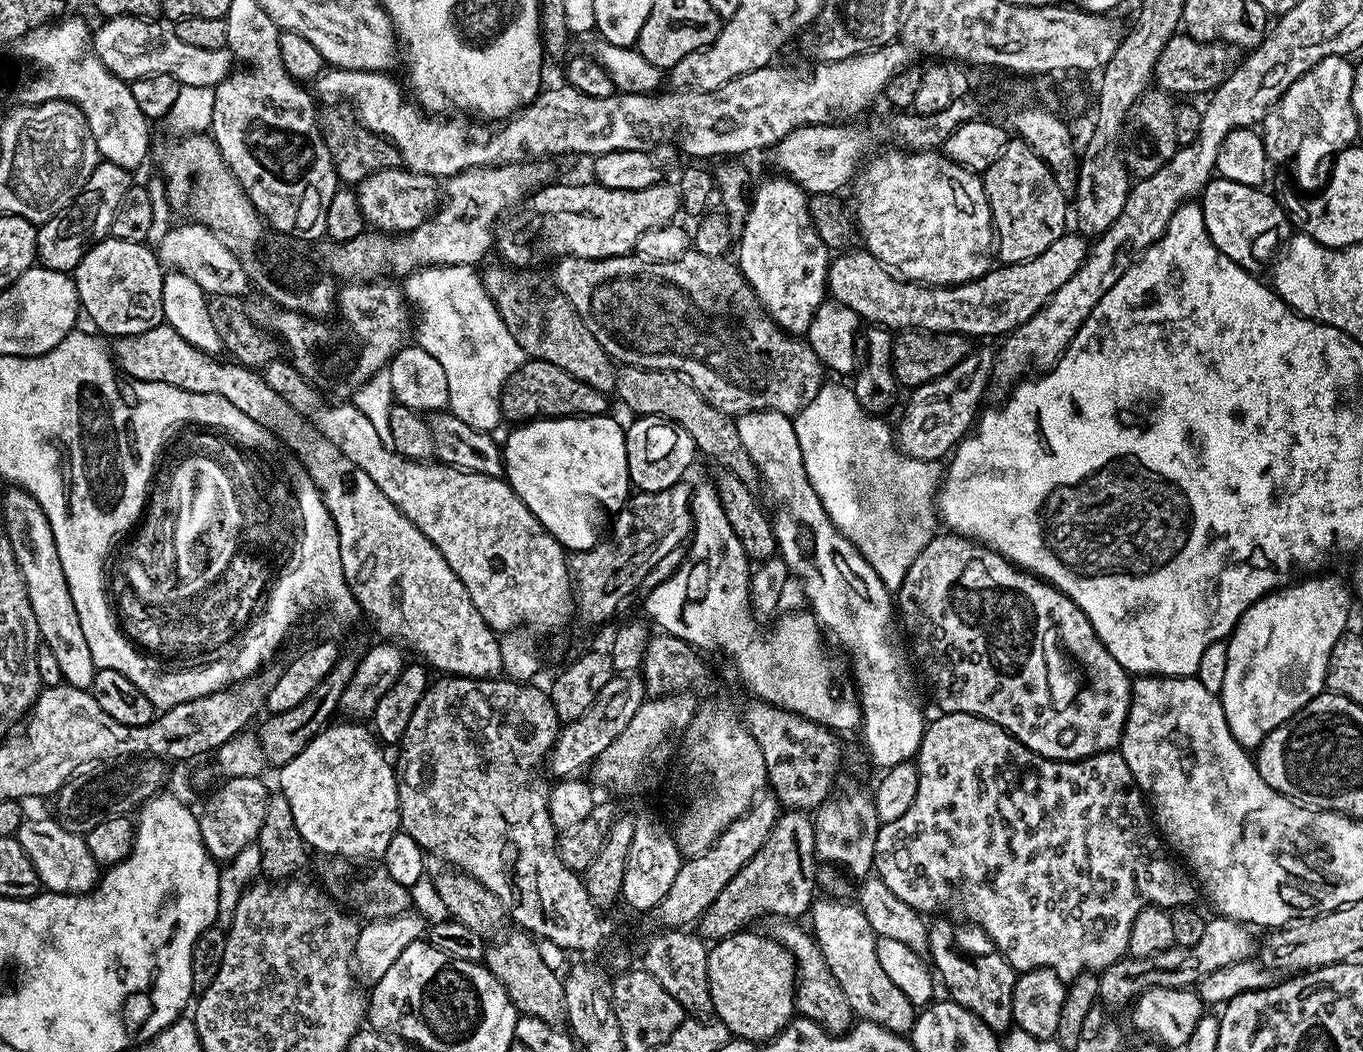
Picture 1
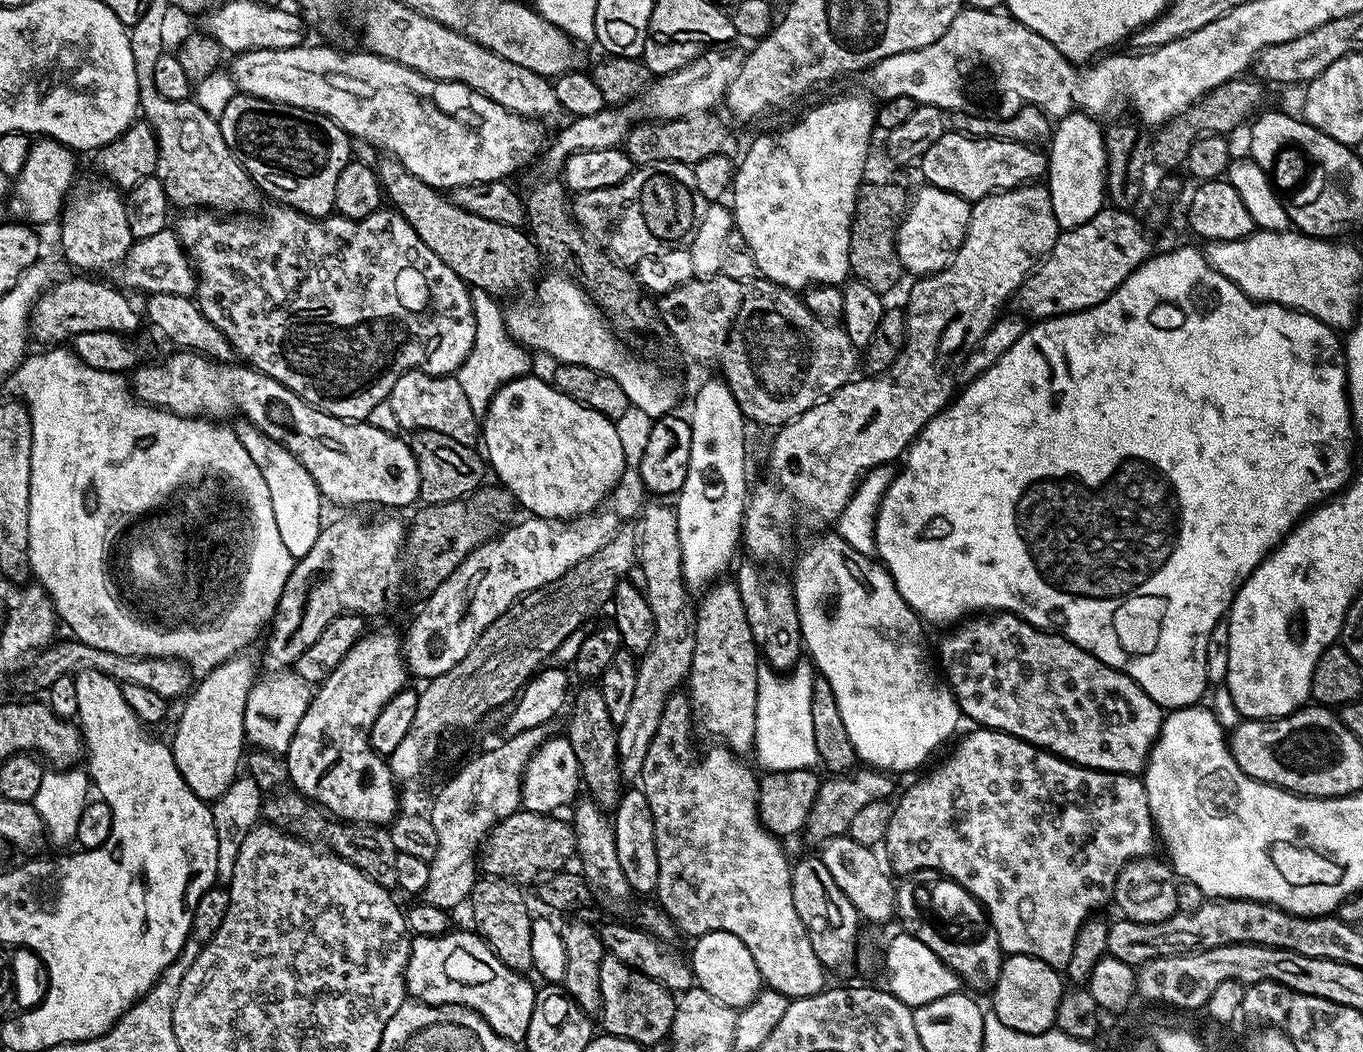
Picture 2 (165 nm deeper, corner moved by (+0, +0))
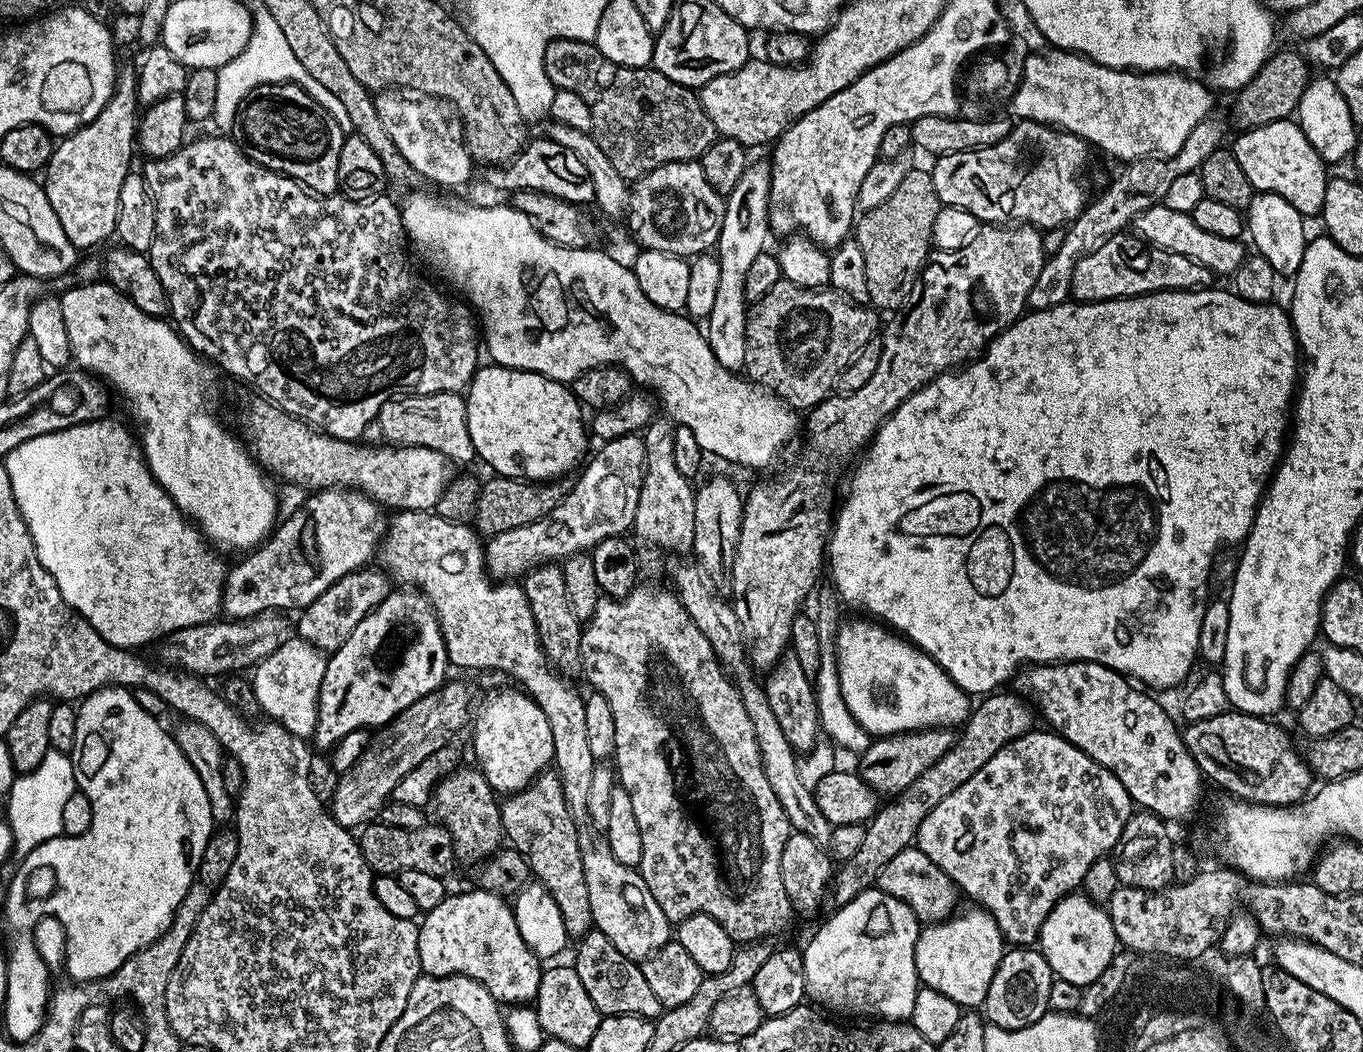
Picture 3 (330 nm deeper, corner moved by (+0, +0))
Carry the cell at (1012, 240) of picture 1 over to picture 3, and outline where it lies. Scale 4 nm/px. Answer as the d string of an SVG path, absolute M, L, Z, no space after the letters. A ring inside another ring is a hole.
M989 224L981 227L976 236L958 250L933 251L912 283L904 305L891 313L892 321L889 324L887 321L883 325L882 358L878 358L878 370L874 370L874 378L870 378L862 390L829 395L827 400L807 413L808 452L816 459L816 465L813 468L794 469L781 484L756 484L746 492L742 530L738 534L730 577L730 603L738 618L738 626L742 626L744 648L748 651L748 663L753 669L771 669L785 655L792 639L792 622L801 611L800 603L808 595L813 595L821 579L834 519L832 492L828 489L828 476L824 471L836 468L848 459L851 461L857 453L868 447L872 437L884 425L886 417L898 410L898 406L902 406L910 394L942 373L971 361L977 353L987 348L995 336L1025 315L1030 286L1034 286L1034 281L1038 279L1045 259L1041 229L1033 228L1031 224Z

